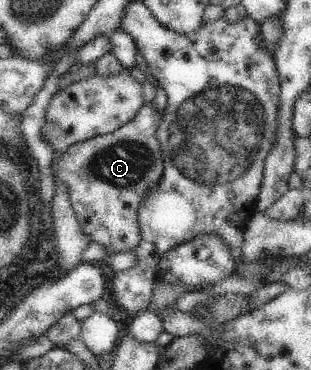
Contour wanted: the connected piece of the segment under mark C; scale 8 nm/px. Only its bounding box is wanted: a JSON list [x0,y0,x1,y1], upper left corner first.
[51,102,163,257]

